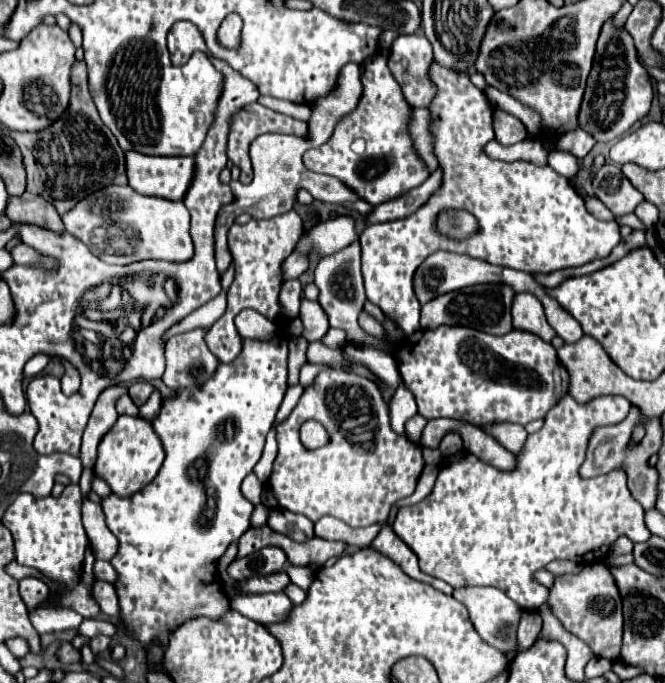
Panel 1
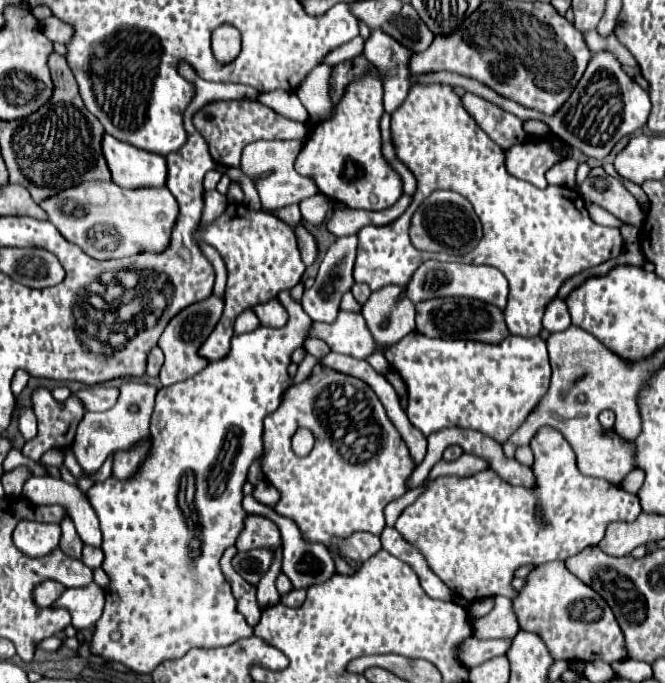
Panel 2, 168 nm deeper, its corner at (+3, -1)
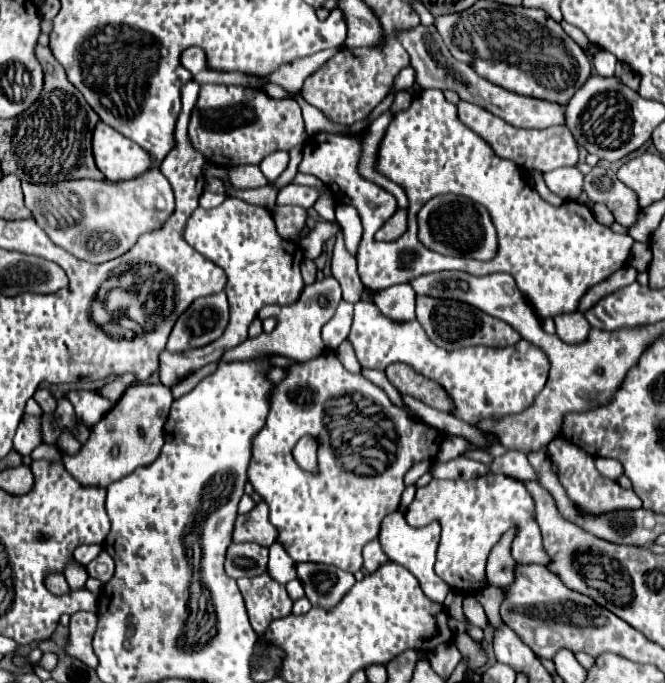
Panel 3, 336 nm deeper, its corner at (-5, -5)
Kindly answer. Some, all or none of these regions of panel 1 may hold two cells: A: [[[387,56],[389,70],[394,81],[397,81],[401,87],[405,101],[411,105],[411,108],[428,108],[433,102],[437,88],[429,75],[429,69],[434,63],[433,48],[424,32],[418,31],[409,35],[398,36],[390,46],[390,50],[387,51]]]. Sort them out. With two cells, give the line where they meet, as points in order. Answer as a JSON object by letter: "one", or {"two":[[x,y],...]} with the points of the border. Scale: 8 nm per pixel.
{"A":"one"}

